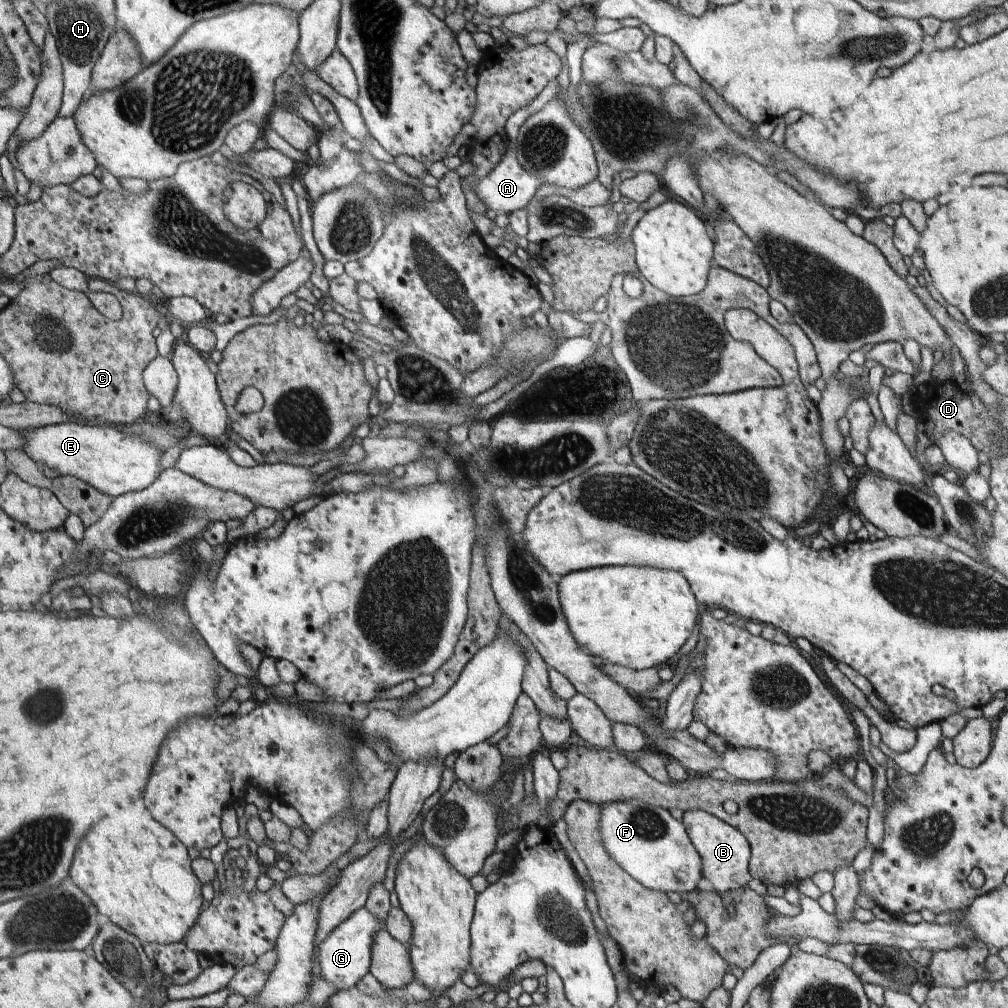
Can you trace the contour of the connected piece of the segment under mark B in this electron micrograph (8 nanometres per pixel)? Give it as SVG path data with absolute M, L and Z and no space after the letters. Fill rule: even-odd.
M702 810L686 811L683 822L687 829L688 837L702 857L702 877L710 880L717 892L734 893L739 888L755 885L750 871L751 843L732 825L726 821L712 818L712 814Z

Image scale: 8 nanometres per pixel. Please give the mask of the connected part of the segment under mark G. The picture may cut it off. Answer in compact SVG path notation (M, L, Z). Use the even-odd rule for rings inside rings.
M366 906L343 920L319 944L317 961L319 976L330 982L338 991L356 987L359 980L370 970L371 948L374 947L375 932L385 928L385 922L377 919Z

